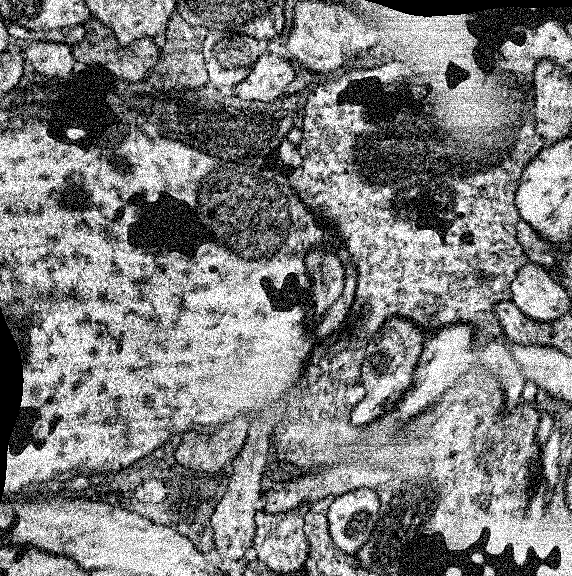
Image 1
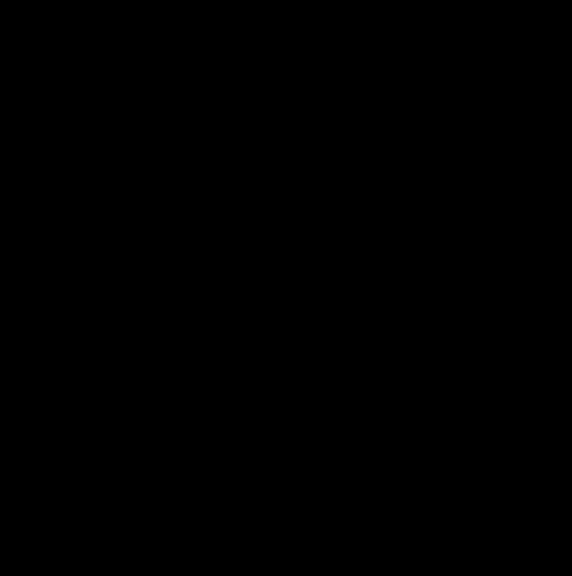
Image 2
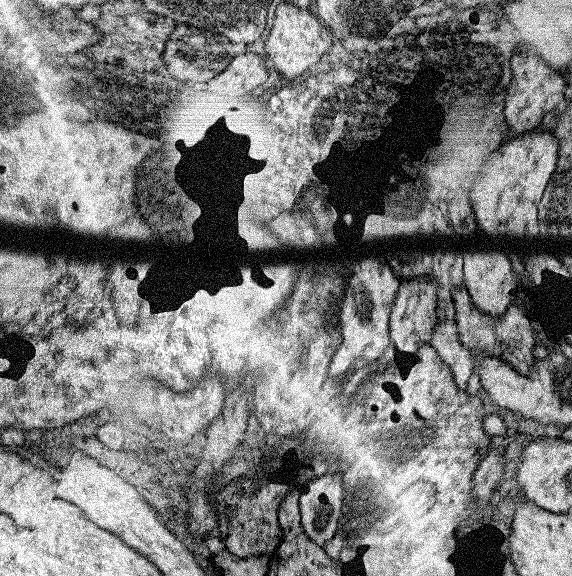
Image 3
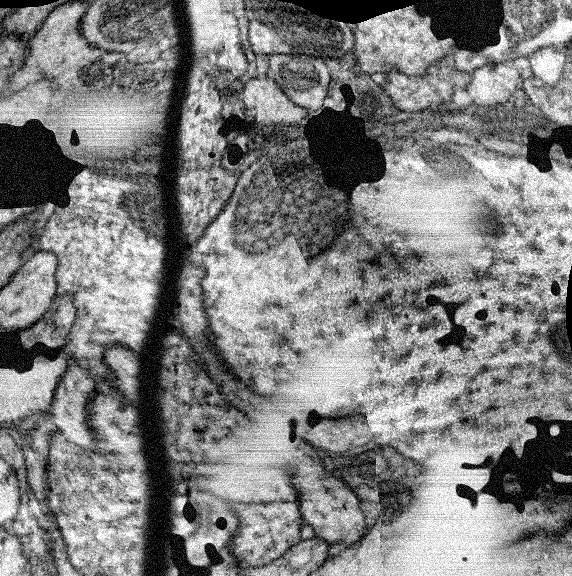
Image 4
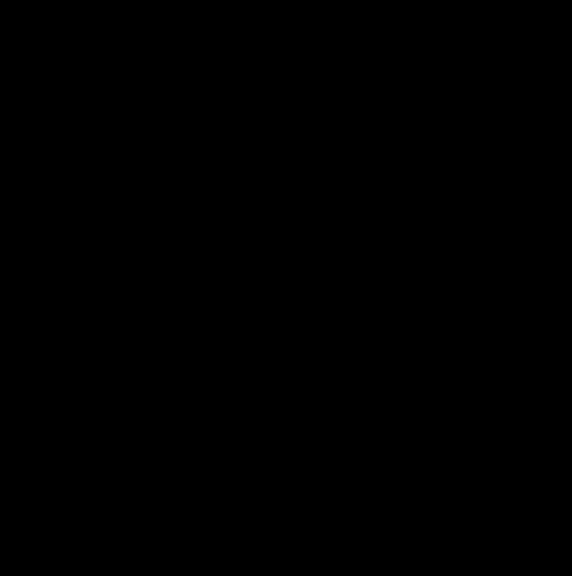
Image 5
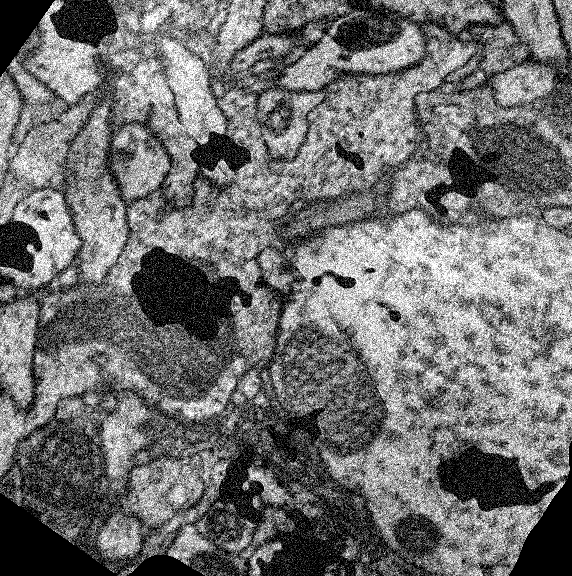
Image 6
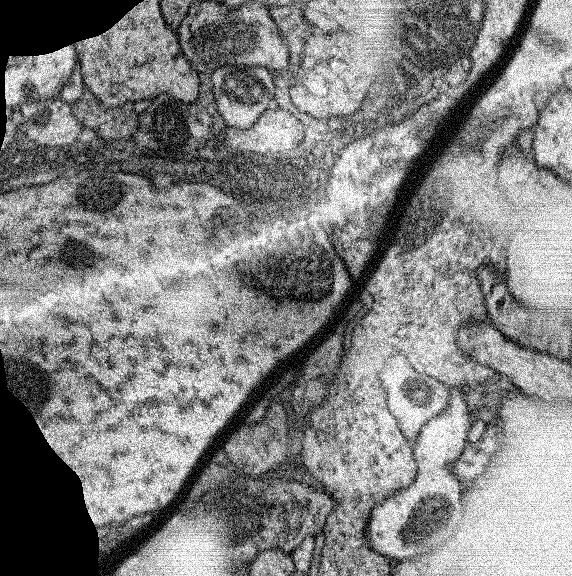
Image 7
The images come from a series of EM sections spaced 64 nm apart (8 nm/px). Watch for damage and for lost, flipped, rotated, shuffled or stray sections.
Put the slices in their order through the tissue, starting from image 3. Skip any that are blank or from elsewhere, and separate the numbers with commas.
3, 1, 4, 7, 6

